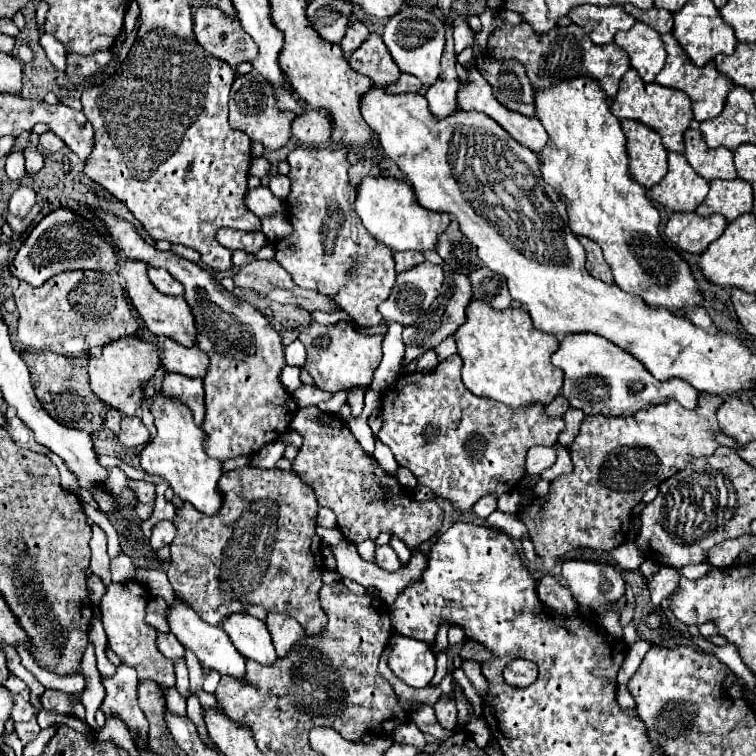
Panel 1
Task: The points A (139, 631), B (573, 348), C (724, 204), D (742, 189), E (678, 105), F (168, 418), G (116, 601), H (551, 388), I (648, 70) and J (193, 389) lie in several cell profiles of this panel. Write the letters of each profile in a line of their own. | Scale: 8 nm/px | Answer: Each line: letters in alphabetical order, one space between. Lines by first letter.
A G
B
C D
E
F
H
I
J

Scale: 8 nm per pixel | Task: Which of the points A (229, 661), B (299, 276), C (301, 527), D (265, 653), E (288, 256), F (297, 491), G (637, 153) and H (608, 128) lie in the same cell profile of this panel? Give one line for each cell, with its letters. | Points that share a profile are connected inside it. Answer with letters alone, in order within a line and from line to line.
A
B E
C F
D
G
H

